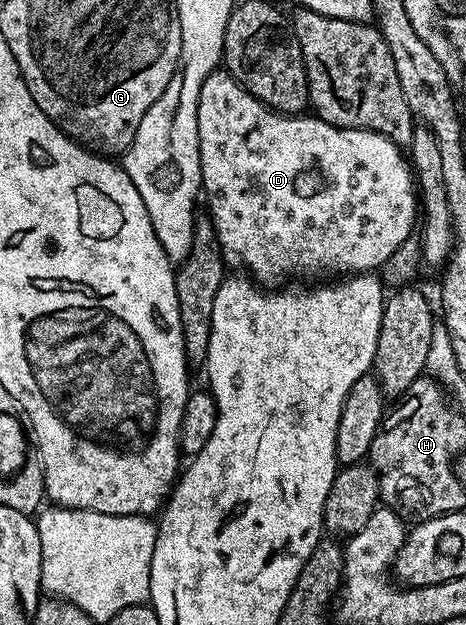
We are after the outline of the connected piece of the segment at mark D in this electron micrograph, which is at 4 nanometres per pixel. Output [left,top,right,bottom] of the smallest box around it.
[197,70,417,286]

